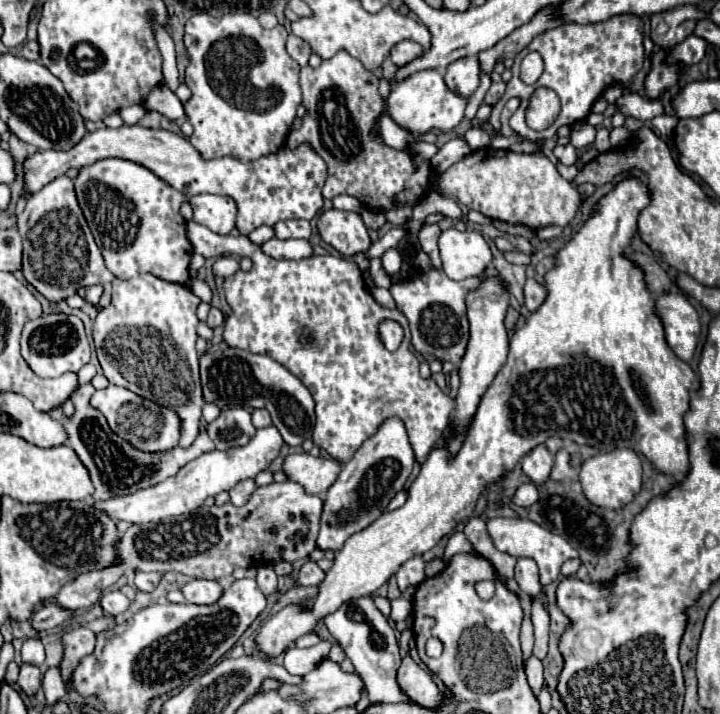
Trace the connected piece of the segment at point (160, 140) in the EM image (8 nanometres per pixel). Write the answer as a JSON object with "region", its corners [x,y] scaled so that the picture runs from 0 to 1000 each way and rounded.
{"region":[[[194,174],[189,176],[169,176],[164,182],[156,179],[136,179],[122,185],[106,204],[97,210],[53,210],[39,216],[31,235],[33,235],[33,261],[28,277],[50,272],[78,246],[92,244],[97,235],[117,235],[128,232],[144,221],[172,221],[192,227],[211,238],[219,249],[236,258],[242,266],[256,269],[258,275],[272,272],[314,272],[331,289],[331,311],[328,322],[336,331],[344,331],[358,317],[381,317],[389,308],[403,305],[422,305],[433,308],[447,294],[447,261],[453,252],[453,230],[450,224],[431,207],[417,204],[411,213],[394,207],[386,216],[367,218],[361,224],[333,227],[331,221],[311,218],[297,224],[281,224],[269,204],[233,182],[211,182]]]}

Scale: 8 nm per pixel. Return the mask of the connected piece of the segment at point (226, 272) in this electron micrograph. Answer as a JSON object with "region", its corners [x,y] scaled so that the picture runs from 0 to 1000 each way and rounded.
{"region":[[[308,359],[297,367],[294,378],[297,378],[297,387],[314,389],[314,387],[322,387],[331,378],[331,367],[322,359]]]}

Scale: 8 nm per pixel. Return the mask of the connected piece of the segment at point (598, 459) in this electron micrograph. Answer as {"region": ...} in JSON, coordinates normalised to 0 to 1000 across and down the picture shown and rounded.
{"region":[[[850,630],[833,633],[825,641],[817,641],[806,658],[806,681],[808,689],[825,709],[836,709],[842,714],[861,714],[878,703],[878,697],[889,689],[892,681],[892,647],[881,630]]]}

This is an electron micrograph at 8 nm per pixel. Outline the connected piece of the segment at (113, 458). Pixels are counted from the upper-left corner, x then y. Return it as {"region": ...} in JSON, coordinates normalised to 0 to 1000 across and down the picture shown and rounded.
{"region":[[[128,538],[111,541],[97,555],[106,577],[100,583],[89,583],[89,588],[86,588],[97,627],[108,636],[108,641],[125,658],[125,669],[128,669],[131,683],[133,683],[133,689],[128,695],[131,700],[147,700],[153,695],[175,695],[175,692],[183,692],[189,686],[208,683],[208,681],[228,675],[231,669],[247,664],[247,658],[253,653],[258,653],[261,647],[267,647],[269,641],[297,630],[297,619],[289,613],[289,608],[278,605],[264,627],[242,625],[242,630],[231,630],[231,633],[219,633],[219,636],[203,636],[203,633],[192,630],[189,625],[181,625],[181,619],[175,619],[172,613],[167,613],[164,608],[158,608],[153,602],[142,577],[131,574],[125,569],[125,557],[131,549],[133,546]]]}

